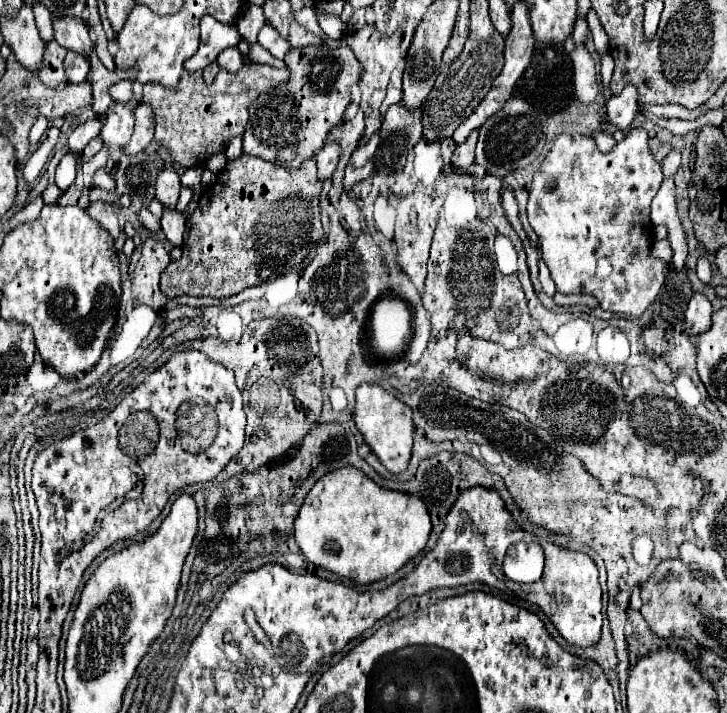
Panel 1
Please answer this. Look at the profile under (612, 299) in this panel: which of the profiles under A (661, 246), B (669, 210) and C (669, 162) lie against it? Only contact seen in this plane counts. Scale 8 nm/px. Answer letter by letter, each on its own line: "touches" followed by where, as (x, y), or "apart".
A: touches (652, 255)
B: touches (651, 202)
C: touches (661, 170)

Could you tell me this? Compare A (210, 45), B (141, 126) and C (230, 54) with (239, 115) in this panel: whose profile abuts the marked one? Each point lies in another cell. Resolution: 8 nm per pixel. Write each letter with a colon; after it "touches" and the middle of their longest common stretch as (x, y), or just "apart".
A: touches (192, 71)
B: touches (153, 116)
C: touches (231, 71)

